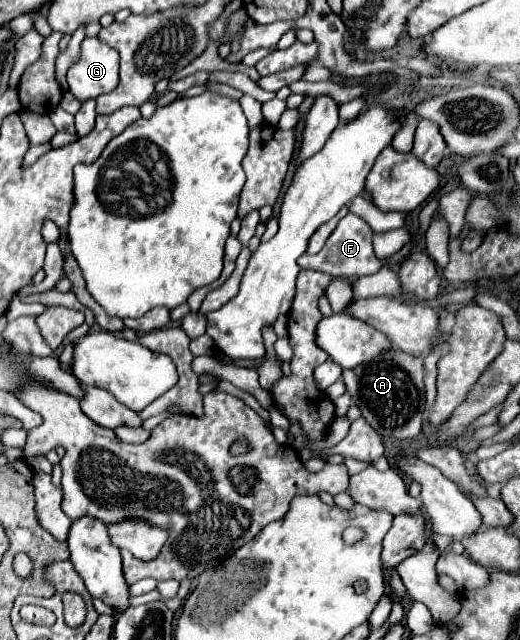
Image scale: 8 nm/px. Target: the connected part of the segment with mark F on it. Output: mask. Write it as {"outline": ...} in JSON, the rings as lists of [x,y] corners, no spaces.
{"outline":[[[348,214],[338,222],[336,230],[326,240],[324,248],[314,256],[302,254],[298,260],[298,266],[308,270],[320,270],[332,276],[366,276],[366,274],[376,274],[382,268],[382,262],[374,256],[372,228],[368,226],[368,222],[356,214]]]}

